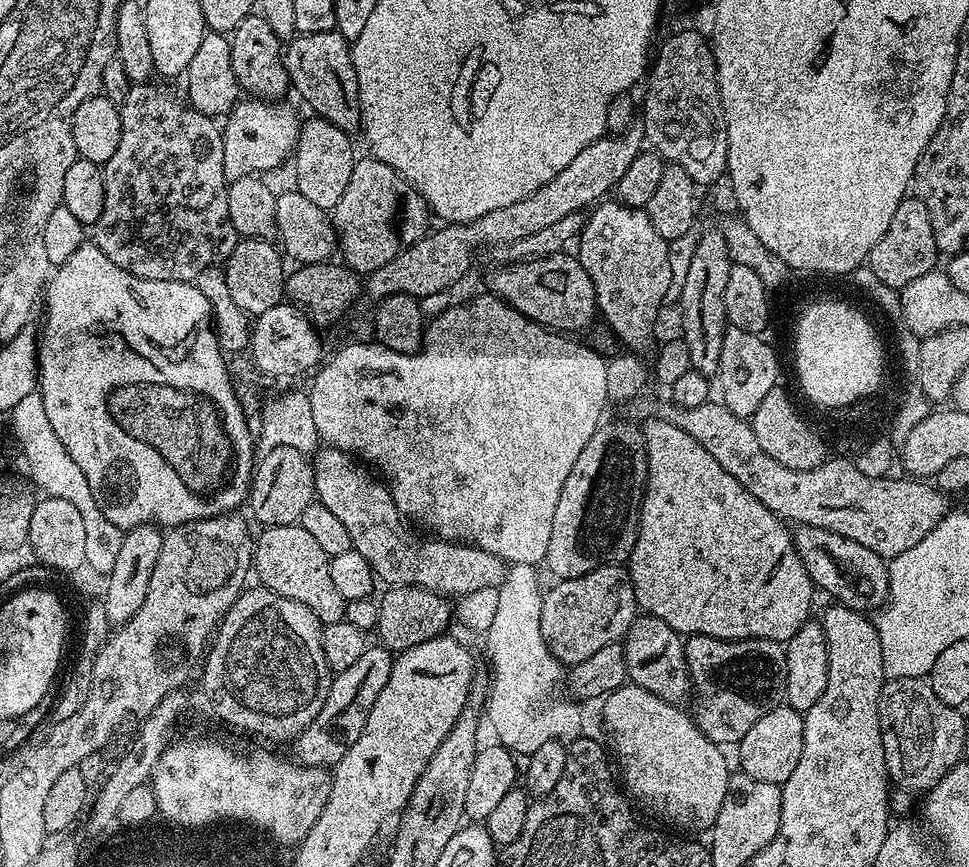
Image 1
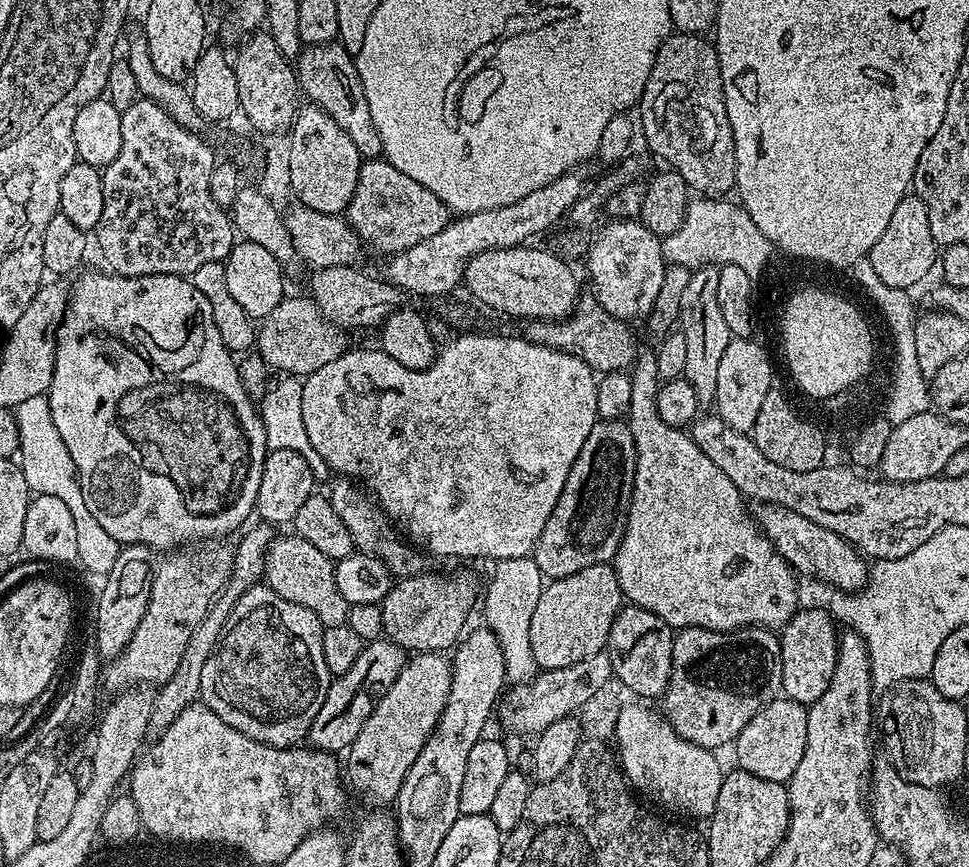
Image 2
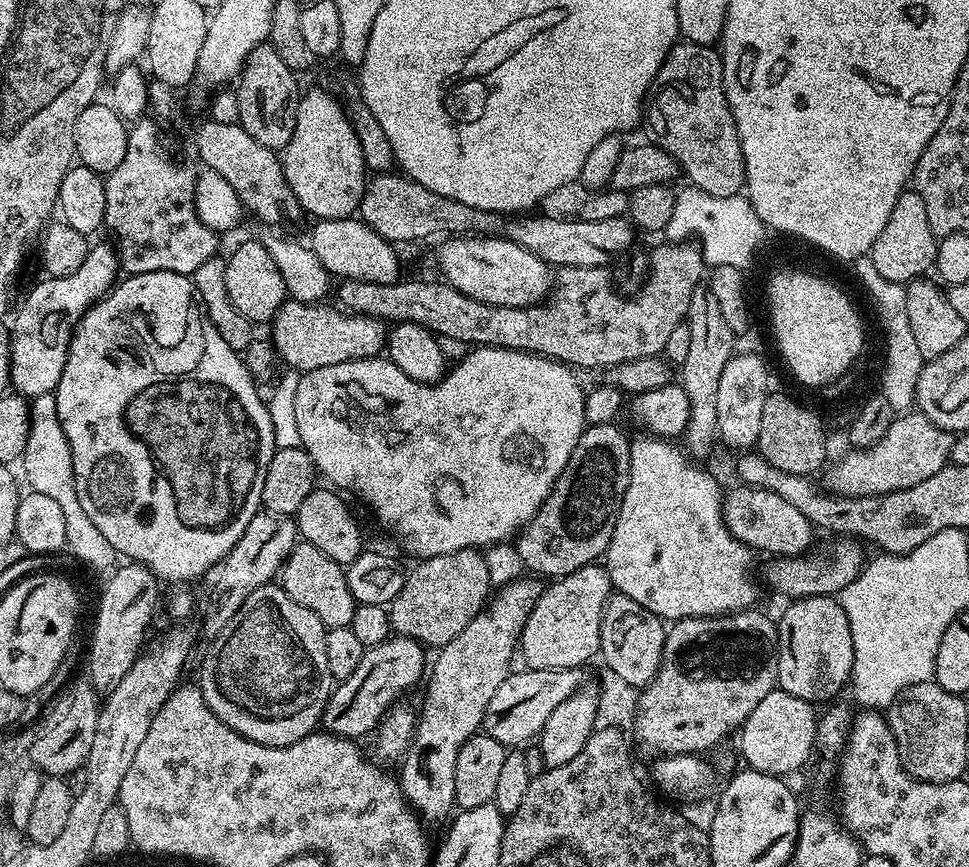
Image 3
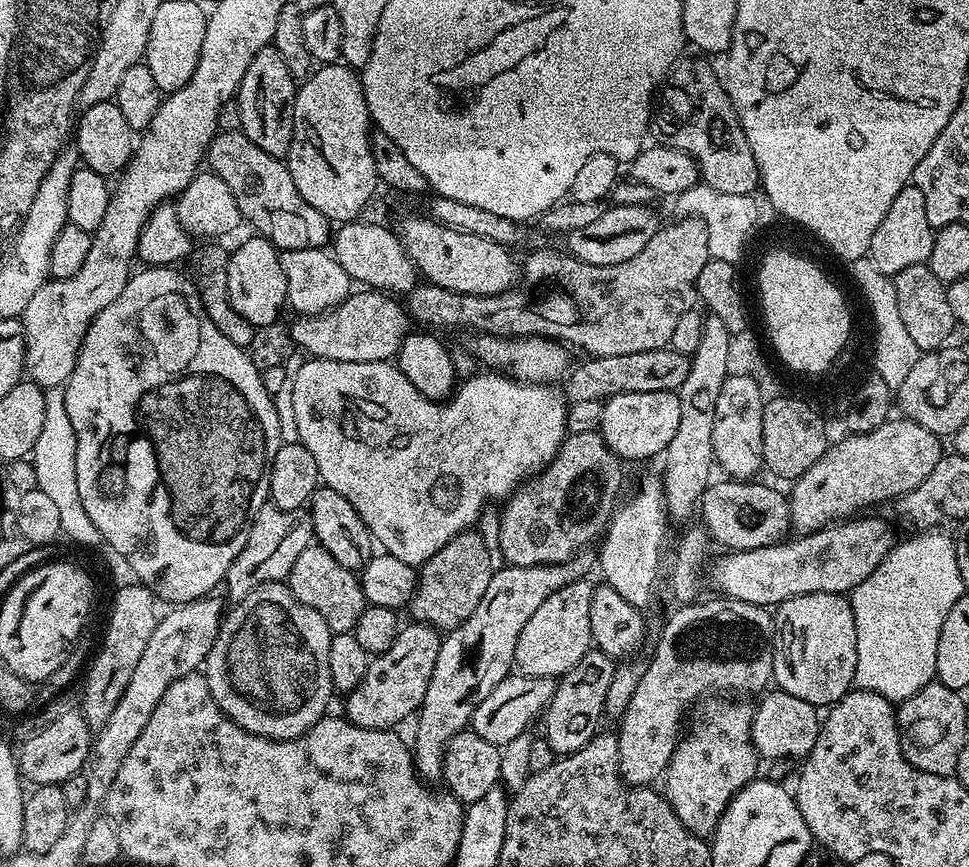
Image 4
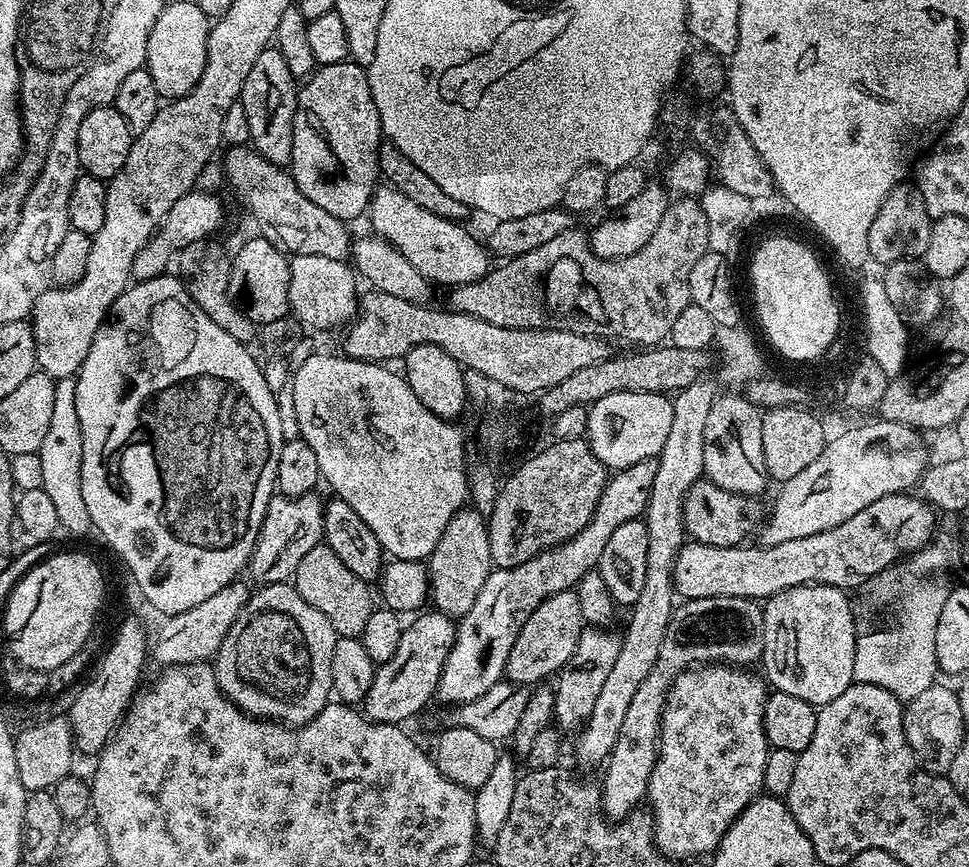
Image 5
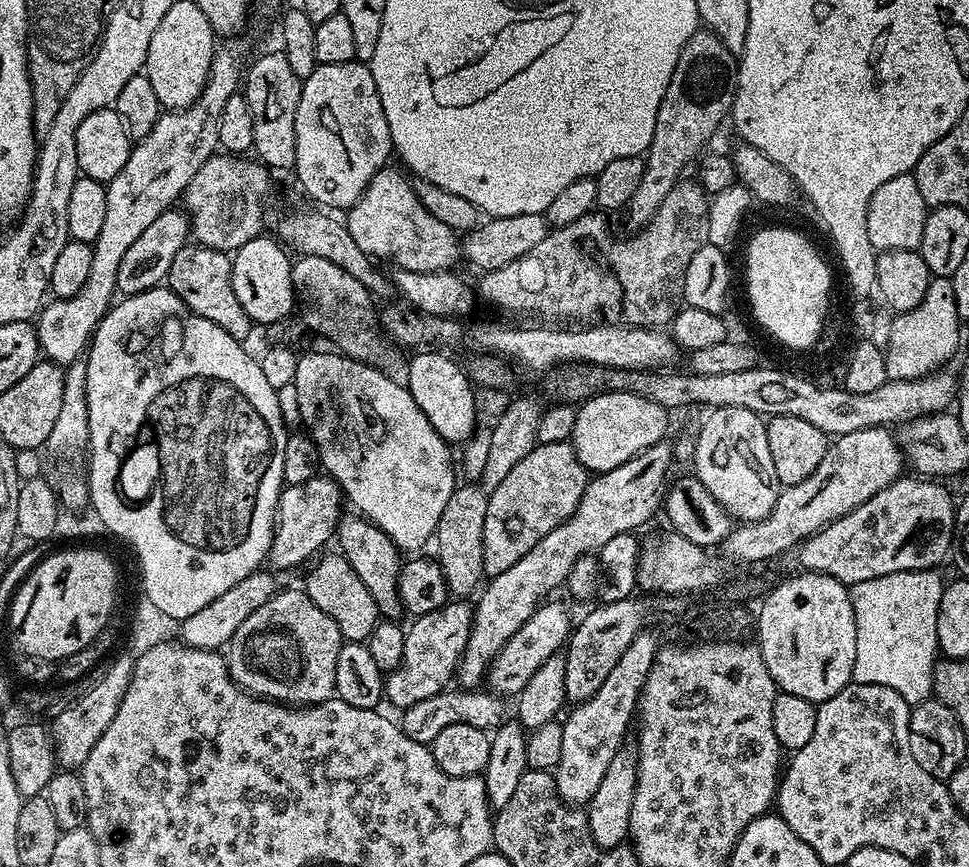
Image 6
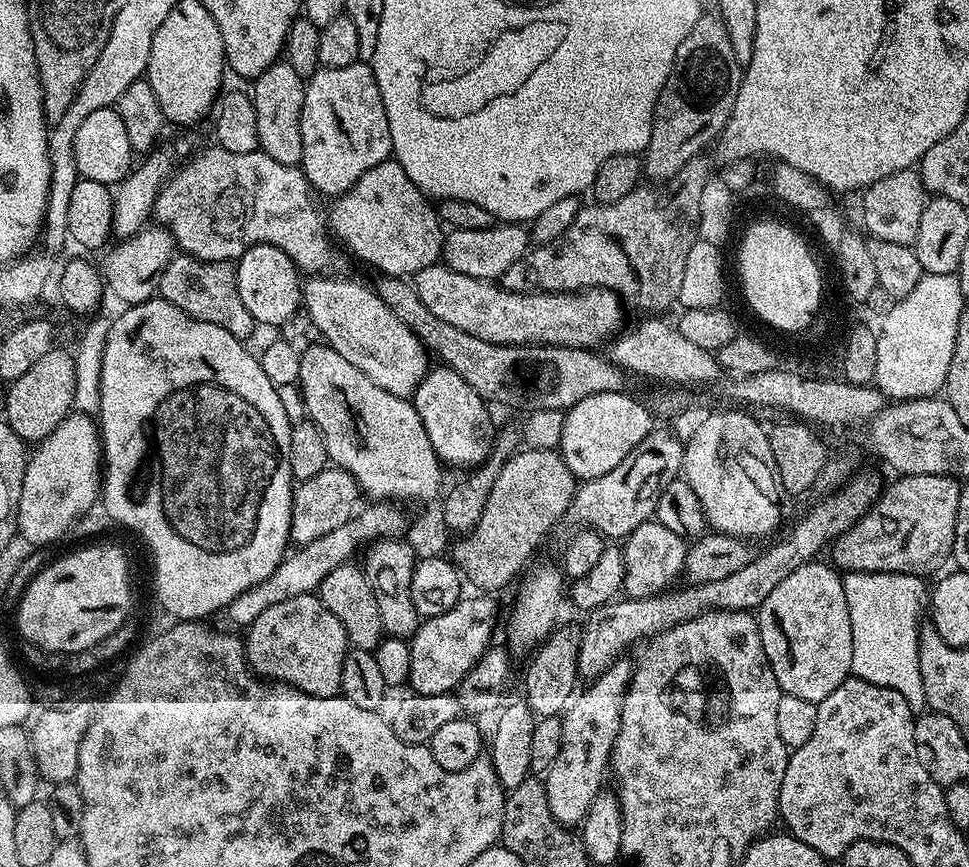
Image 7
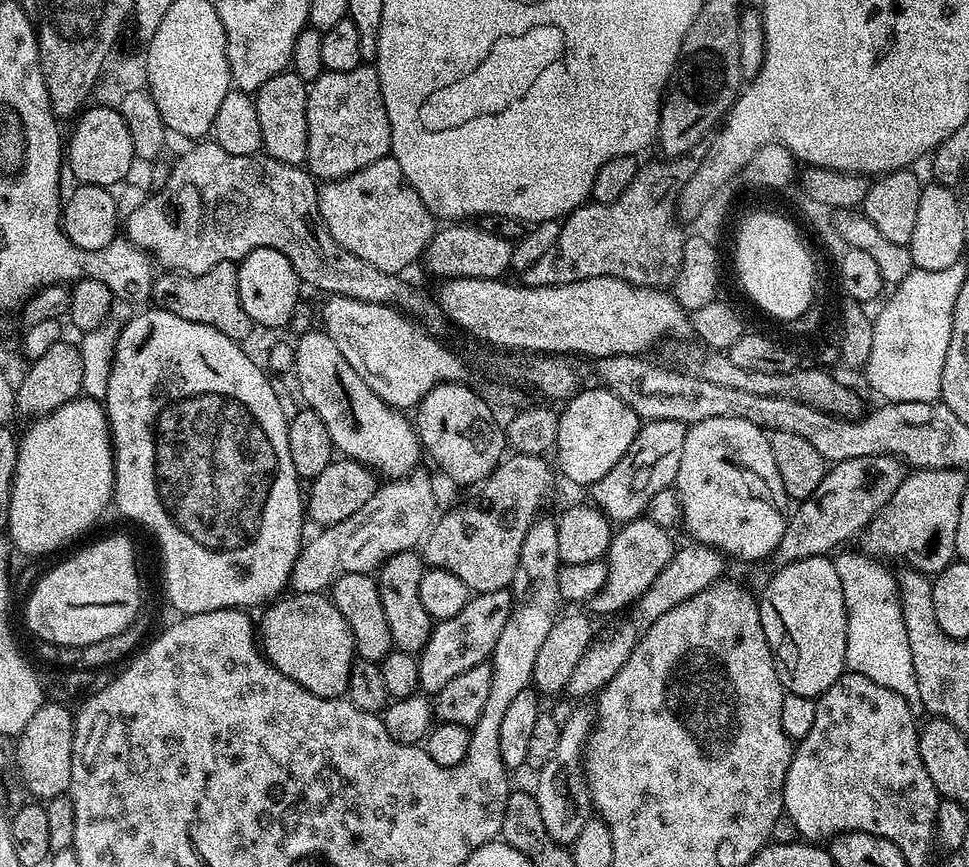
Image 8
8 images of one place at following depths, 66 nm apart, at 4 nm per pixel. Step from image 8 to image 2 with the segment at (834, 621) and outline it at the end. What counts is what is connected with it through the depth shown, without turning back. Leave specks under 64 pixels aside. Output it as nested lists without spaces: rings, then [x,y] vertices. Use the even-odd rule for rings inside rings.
[[[801,607],[778,632],[782,654],[783,695],[805,706],[826,694],[826,686],[830,686],[830,678],[834,678],[836,673],[840,638],[837,621],[829,616],[820,608]]]

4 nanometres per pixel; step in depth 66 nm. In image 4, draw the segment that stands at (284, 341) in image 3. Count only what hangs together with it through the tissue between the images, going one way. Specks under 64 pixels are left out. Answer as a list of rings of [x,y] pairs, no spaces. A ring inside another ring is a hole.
[[[356,290],[336,308],[317,316],[300,316],[290,324],[291,339],[309,357],[334,362],[391,361],[410,331],[410,317],[399,299],[375,290]]]

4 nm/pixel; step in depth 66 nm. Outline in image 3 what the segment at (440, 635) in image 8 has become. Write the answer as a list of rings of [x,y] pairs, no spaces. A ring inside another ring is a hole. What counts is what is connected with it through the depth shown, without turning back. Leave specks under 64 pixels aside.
[[[395,634],[383,640],[378,646],[365,648],[362,662],[358,662],[354,674],[350,678],[339,681],[333,687],[322,717],[322,728],[334,736],[361,738],[375,733],[380,721],[392,711],[394,705],[401,699],[403,692],[408,692],[416,683],[426,676],[426,660],[424,664],[425,645],[409,636]]]

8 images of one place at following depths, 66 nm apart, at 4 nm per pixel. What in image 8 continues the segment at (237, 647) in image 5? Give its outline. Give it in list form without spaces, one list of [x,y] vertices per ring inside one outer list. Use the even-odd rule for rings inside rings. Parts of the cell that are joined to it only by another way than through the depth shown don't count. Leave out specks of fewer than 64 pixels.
[[[297,592],[269,603],[263,612],[264,617],[258,620],[258,643],[264,659],[282,670],[286,678],[294,678],[298,686],[310,690],[310,694],[331,700],[343,697],[348,691],[352,664],[358,657],[354,634],[346,626],[346,618],[338,614],[338,606],[319,592]]]

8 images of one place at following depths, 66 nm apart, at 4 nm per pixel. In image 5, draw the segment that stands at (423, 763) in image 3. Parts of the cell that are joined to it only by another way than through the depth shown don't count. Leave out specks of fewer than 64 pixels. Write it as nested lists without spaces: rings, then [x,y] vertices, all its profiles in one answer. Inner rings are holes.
[[[655,459],[643,460],[629,468],[613,471],[608,477],[608,485],[602,490],[602,498],[598,498],[598,506],[594,510],[590,522],[586,526],[582,526],[582,530],[578,530],[578,534],[574,534],[574,538],[570,538],[565,544],[555,544],[545,552],[531,556],[530,559],[518,566],[496,568],[488,575],[486,582],[482,585],[482,590],[478,590],[478,598],[474,598],[474,606],[470,606],[466,615],[459,617],[454,646],[450,646],[446,666],[442,666],[442,678],[436,687],[436,696],[439,699],[444,699],[448,706],[465,704],[474,698],[482,698],[482,694],[486,694],[486,690],[490,690],[490,686],[501,683],[506,658],[510,658],[510,649],[514,646],[514,638],[518,638],[522,626],[526,626],[526,618],[530,618],[530,614],[534,614],[534,610],[538,610],[538,606],[542,606],[542,602],[546,602],[546,598],[550,598],[554,594],[573,591],[582,578],[582,574],[593,571],[603,561],[606,542],[610,542],[610,534],[614,534],[614,530],[618,530],[618,526],[622,526],[622,522],[630,522],[643,517],[644,513],[648,511],[648,499],[655,473]]]

